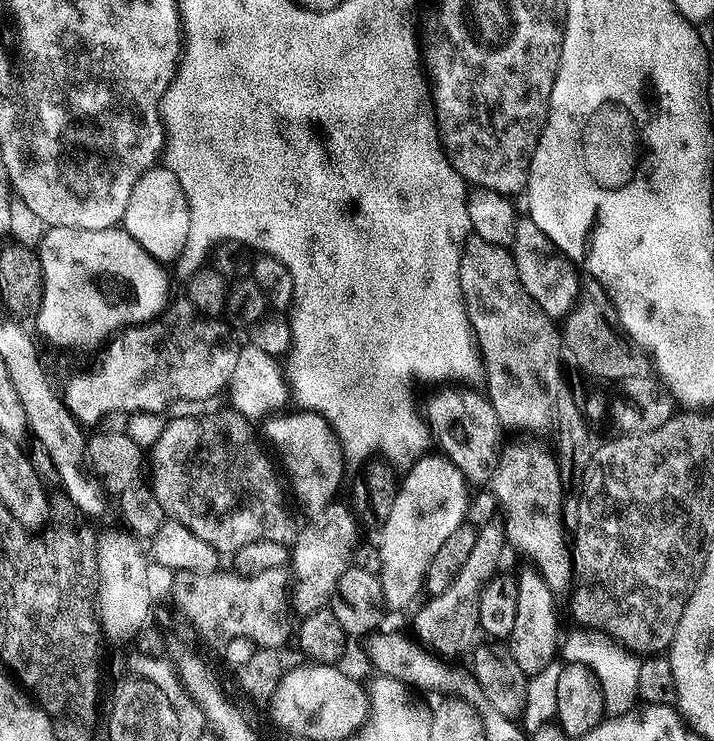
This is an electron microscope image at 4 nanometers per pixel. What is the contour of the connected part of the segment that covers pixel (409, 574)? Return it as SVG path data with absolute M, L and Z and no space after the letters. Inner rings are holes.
M444 454L422 456L415 464L411 465L408 477L403 477L399 485L394 506L390 506L390 518L386 518L384 527L379 529L378 547L380 549L380 585L384 595L385 605L392 608L408 608L416 600L416 595L424 588L424 579L428 577L430 562L434 562L434 554L438 554L442 542L458 530L458 526L465 523L468 512L468 491L470 485L459 472L458 466Z

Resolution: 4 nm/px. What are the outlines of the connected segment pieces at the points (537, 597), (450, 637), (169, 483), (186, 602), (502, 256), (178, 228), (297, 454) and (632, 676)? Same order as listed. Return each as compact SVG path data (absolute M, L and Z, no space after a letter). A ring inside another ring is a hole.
M531 566L525 568L525 572L522 574L519 573L516 581L516 585L518 586L518 615L514 617L514 630L510 630L506 641L506 652L507 655L514 658L514 662L518 662L518 666L524 672L525 676L531 677L546 669L546 666L548 666L552 660L557 659L558 637L561 635L561 632L560 624L556 621L557 597L554 595L552 588L546 586L546 582L535 568Z
M498 516L488 519L483 527L477 529L474 547L450 586L442 594L432 596L430 602L416 614L415 637L446 658L452 658L452 655L466 649L479 631L478 602L481 600L481 591L497 575L504 552L508 550L505 519Z
M224 406L221 412L198 415L169 419L156 444L150 448L150 468L152 464L150 487L158 502L162 502L165 517L182 522L186 530L198 534L202 542L214 546L214 550L221 554L227 552L234 554L242 550L242 546L250 546L250 542L259 540L289 546L295 544L298 523L296 524L291 510L288 509L289 493L286 491L286 484L277 461L275 459L272 461L268 457L269 449L267 447L264 449L256 437L257 425L231 406Z
M289 569L266 570L253 576L224 571L182 570L171 577L172 600L192 623L193 630L216 646L223 646L230 638L250 638L261 648L283 649L294 632Z
M469 235L468 241L464 243L460 253L460 285L462 286L462 294L464 295L464 308L468 312L468 320L472 324L472 335L476 338L476 347L480 349L481 357L484 361L484 380L488 384L486 396L491 400L494 410L497 411L501 426L504 430L513 428L516 432L544 432L548 427L553 427L554 417L557 415L556 403L562 398L560 392L560 352L562 356L562 332L558 327L557 321L553 317L548 316L538 306L538 302L534 302L534 298L530 298L530 294L526 294L526 290L522 286L522 282L518 278L518 270L516 263L509 249L498 246L494 242L486 242L476 235Z
M166 167L148 168L134 182L134 190L130 190L130 202L126 202L126 214L122 227L146 250L154 259L161 262L174 262L178 254L182 254L182 246L186 246L186 238L190 234L190 206L186 194L182 190L182 182L174 178L174 174Z
M303 410L293 413L293 416L277 414L271 417L267 421L268 436L272 439L271 447L280 451L279 459L294 496L296 491L297 498L309 508L309 513L315 514L337 499L336 491L344 480L344 468L346 469L344 451L340 449L340 440L334 430L318 413Z
M591 626L581 627L580 632L572 632L562 640L562 656L569 664L585 664L598 678L602 686L604 710L608 716L620 716L638 704L638 666L641 657L627 649L607 632ZM565 639L565 640L564 640Z

